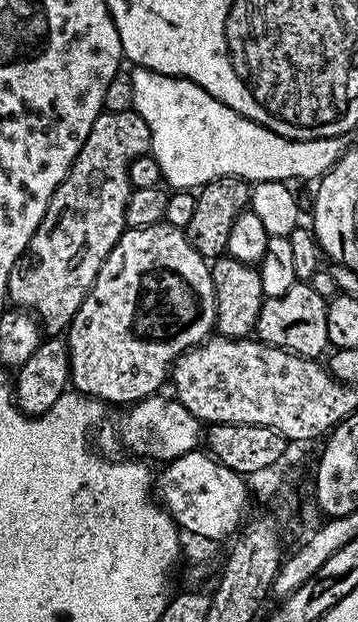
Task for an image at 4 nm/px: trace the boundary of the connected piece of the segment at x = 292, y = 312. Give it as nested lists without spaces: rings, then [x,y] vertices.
[[[297,280],[286,296],[265,298],[262,312],[258,312],[255,337],[267,346],[281,346],[283,350],[291,350],[303,358],[319,359],[329,349],[326,336],[327,307],[327,301],[307,281]]]

